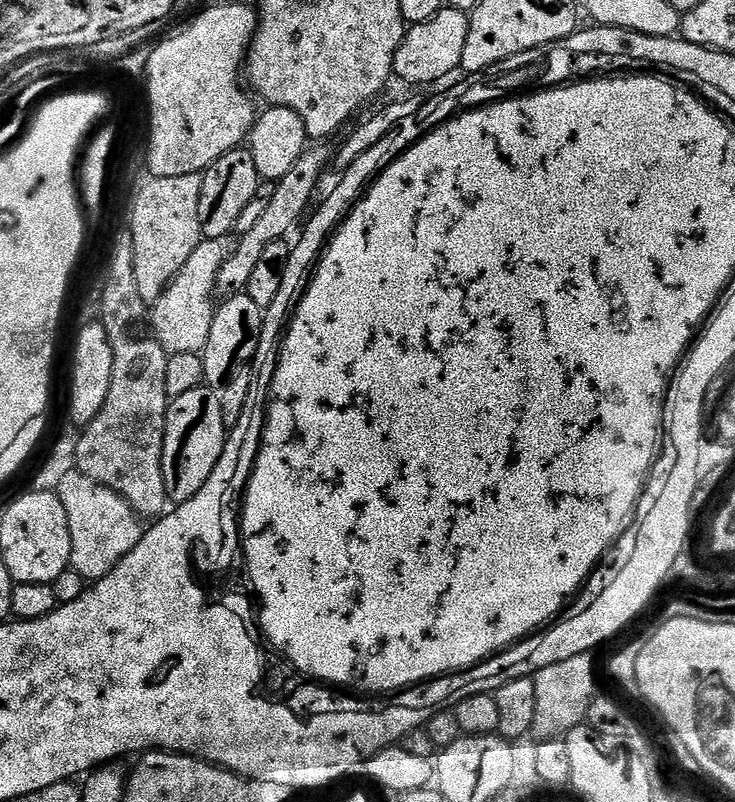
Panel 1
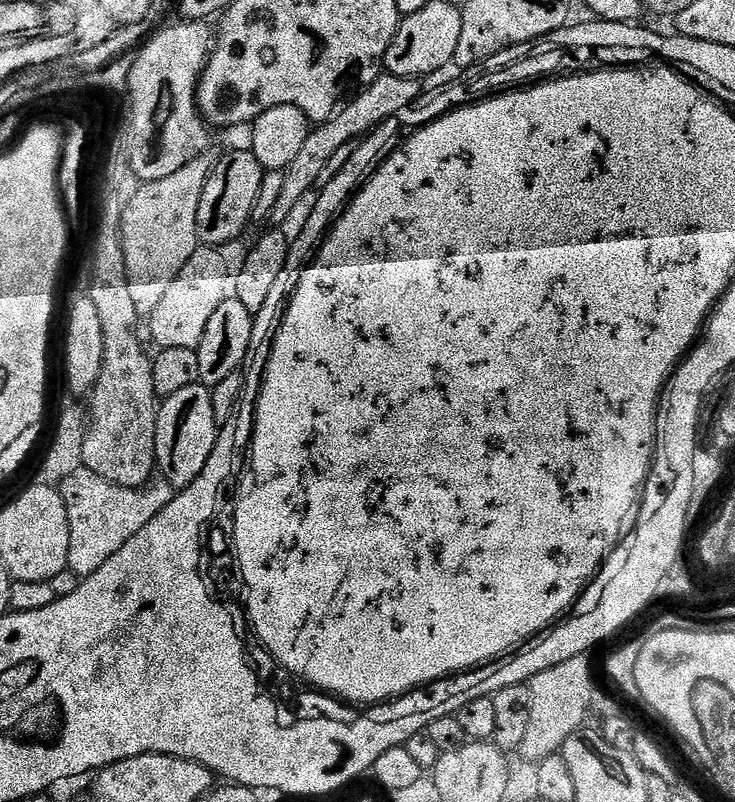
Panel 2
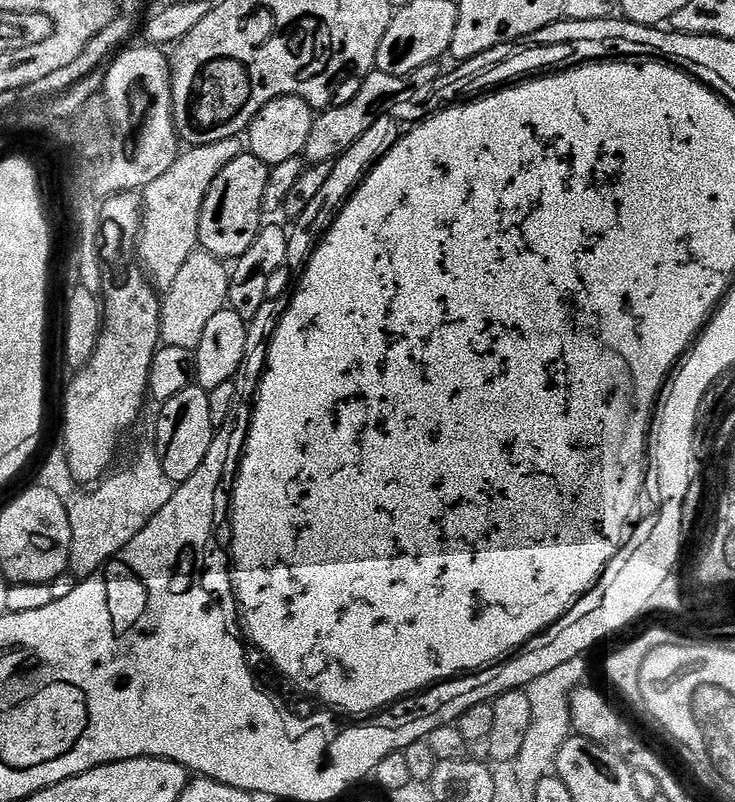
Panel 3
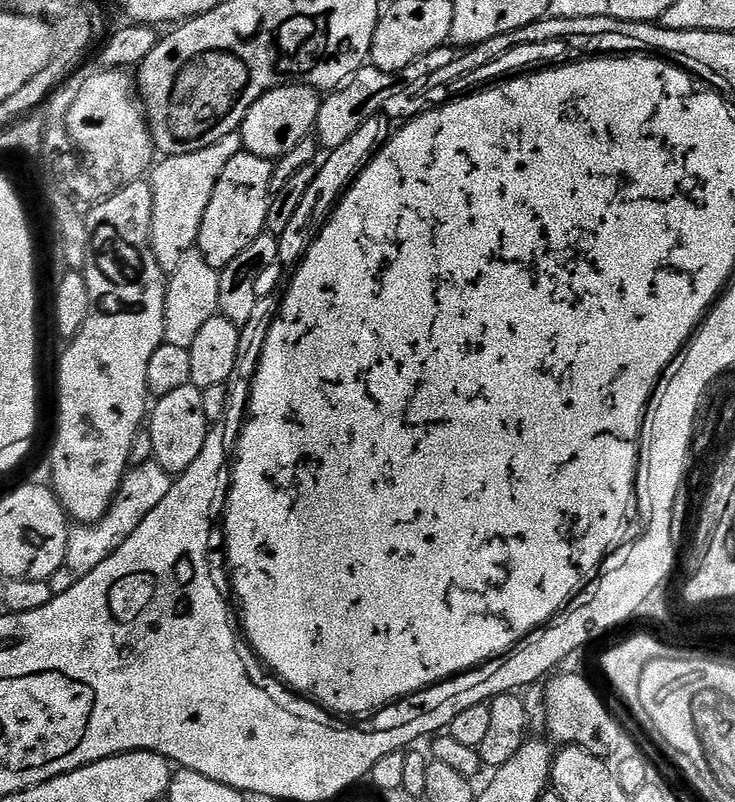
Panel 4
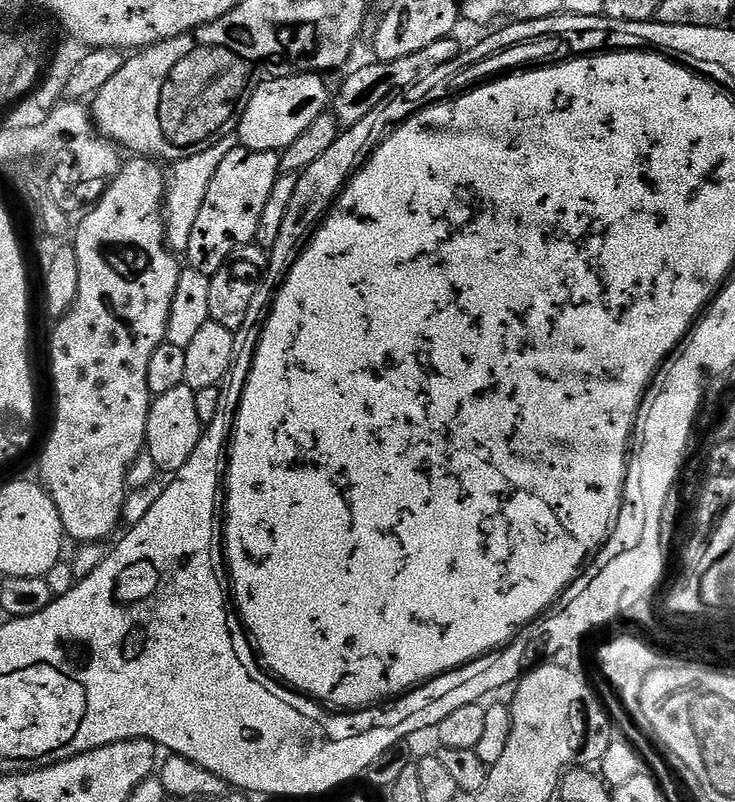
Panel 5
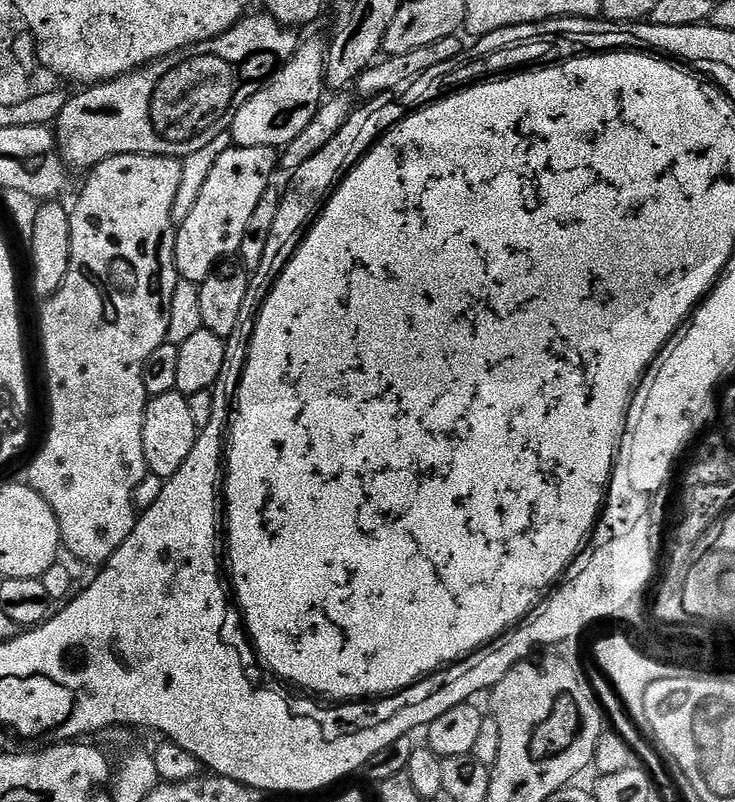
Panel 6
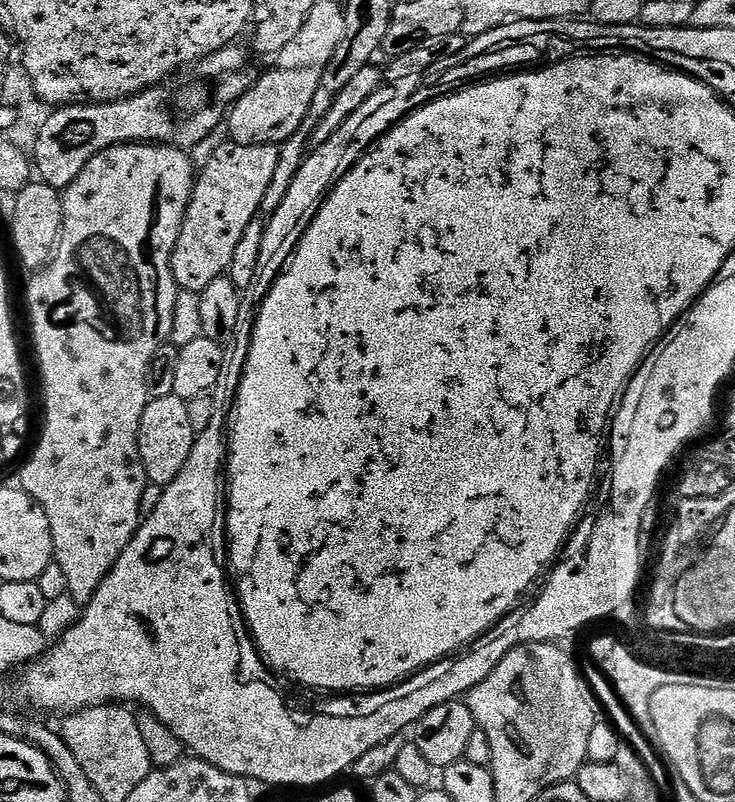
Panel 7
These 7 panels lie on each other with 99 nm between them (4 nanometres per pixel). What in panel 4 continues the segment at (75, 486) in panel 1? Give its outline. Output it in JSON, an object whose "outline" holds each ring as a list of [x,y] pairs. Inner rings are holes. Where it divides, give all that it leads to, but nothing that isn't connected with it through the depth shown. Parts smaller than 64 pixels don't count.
{"outline":[[[155,458],[147,459],[141,464],[133,463],[124,473],[116,497],[112,499],[112,505],[102,518],[98,518],[98,522],[73,523],[69,527],[64,562],[67,568],[74,570],[77,578],[90,574],[94,566],[106,562],[106,558],[110,558],[110,554],[114,554],[114,550],[118,550],[118,546],[122,546],[122,542],[126,542],[126,538],[130,538],[130,534],[134,534],[134,530],[142,526],[146,514],[150,514],[150,510],[154,510],[154,506],[158,506],[158,502],[162,502],[166,494],[170,494],[174,477],[166,470],[162,470],[162,466],[158,466]]]}

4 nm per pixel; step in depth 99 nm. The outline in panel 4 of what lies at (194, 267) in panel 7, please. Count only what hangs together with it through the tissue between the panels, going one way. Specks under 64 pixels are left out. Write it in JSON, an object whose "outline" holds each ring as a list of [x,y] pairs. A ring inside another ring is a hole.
{"outline":[[[243,150],[226,162],[226,170],[222,170],[218,186],[214,186],[210,206],[206,206],[200,227],[198,247],[210,266],[223,270],[227,264],[234,262],[234,258],[238,258],[238,254],[242,254],[242,250],[265,235],[268,203],[274,193],[273,167],[273,161]]]}

